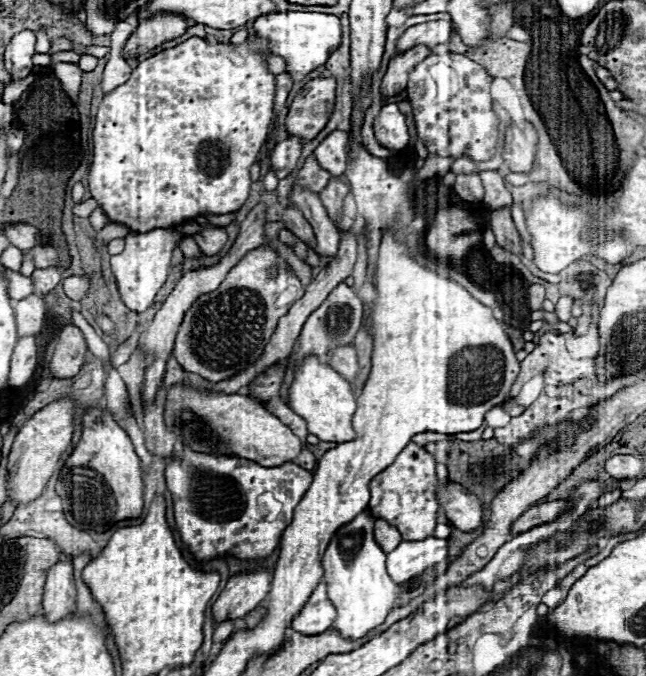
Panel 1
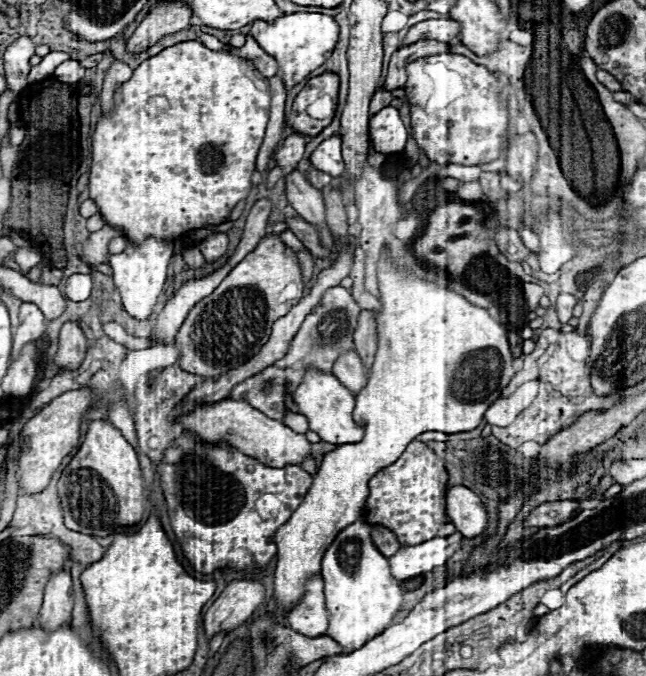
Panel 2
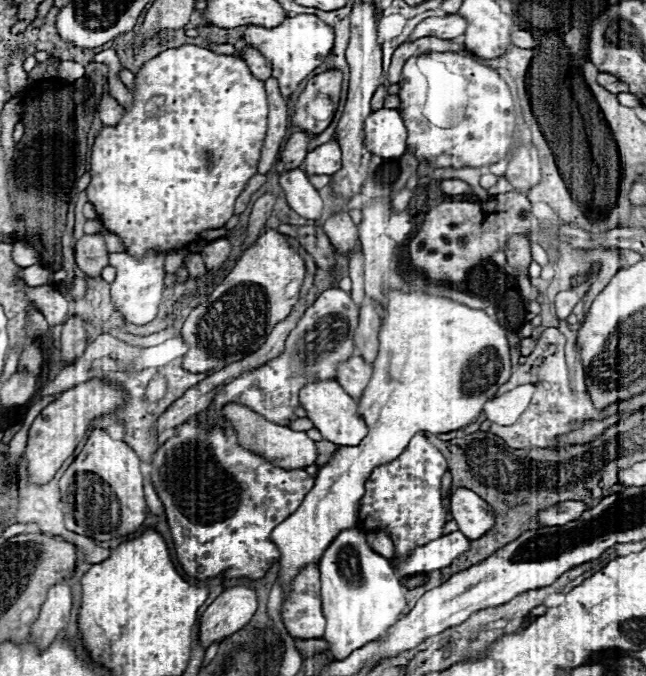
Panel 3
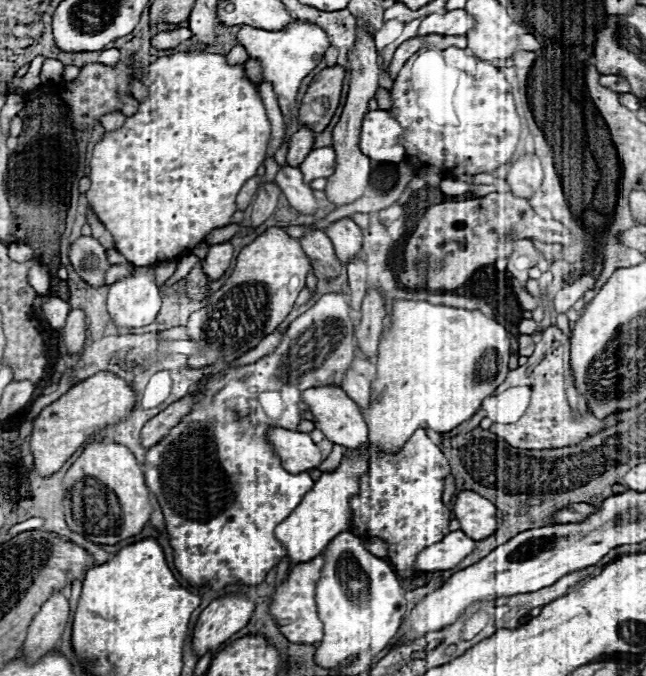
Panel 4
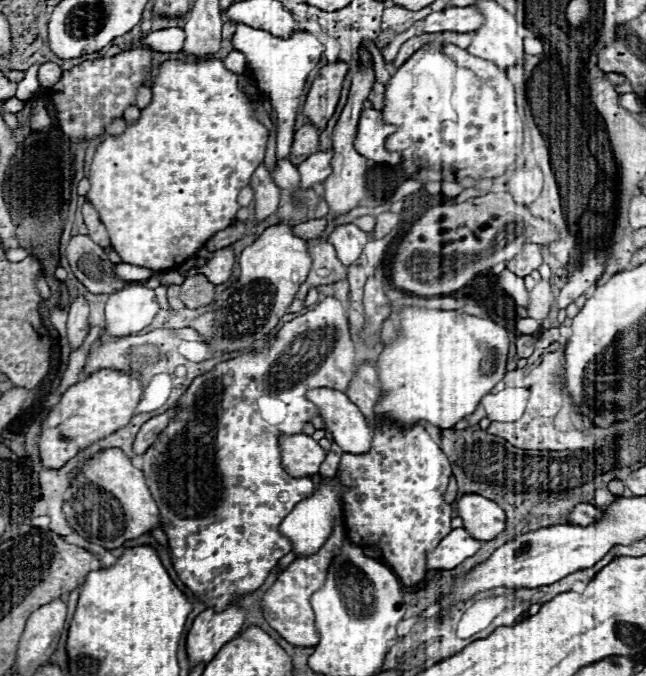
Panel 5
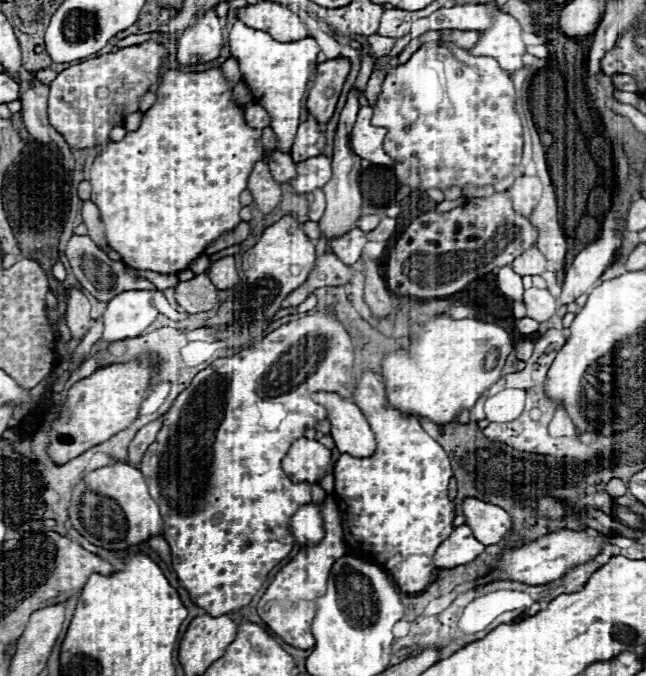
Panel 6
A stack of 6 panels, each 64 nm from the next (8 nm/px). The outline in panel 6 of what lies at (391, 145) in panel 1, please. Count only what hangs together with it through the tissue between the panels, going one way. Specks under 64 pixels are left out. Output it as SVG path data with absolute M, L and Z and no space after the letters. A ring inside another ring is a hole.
M362 106L352 130L352 148L362 160L368 160L372 164L392 166L394 160L382 150L382 140L386 136L386 130L372 126L370 120L372 120L372 108Z

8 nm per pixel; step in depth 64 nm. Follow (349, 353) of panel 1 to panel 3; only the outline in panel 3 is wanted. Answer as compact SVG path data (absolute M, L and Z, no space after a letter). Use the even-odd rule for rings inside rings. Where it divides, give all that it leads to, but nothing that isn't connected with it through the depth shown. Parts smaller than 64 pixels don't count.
M352 356L344 364L340 364L336 380L354 400L360 400L370 382L370 376L372 376L372 364L364 362L364 358L360 356Z

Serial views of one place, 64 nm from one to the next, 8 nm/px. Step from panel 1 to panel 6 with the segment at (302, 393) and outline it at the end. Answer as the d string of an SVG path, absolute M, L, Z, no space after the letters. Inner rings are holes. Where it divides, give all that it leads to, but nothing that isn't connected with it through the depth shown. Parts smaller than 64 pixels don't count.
M316 392L314 400L328 410L328 420L332 424L330 434L340 454L370 458L376 452L374 432L370 430L364 414L356 404L330 392Z

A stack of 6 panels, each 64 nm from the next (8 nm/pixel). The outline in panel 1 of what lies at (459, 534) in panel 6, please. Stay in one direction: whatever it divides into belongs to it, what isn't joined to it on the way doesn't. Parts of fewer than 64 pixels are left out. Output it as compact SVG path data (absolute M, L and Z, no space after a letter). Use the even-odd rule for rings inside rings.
M426 538L420 542L400 542L396 550L388 554L388 574L396 584L408 582L422 574L426 568L436 566L448 556L448 542L444 538Z

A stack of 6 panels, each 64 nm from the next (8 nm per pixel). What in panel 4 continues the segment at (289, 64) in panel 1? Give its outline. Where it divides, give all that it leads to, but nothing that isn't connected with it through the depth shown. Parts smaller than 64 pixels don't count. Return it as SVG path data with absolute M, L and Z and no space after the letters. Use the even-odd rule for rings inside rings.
M292 22L288 28L280 32L268 32L262 28L252 28L252 26L242 26L242 30L236 36L238 44L246 48L250 58L256 58L262 66L262 76L264 82L270 82L276 96L278 104L284 116L284 124L288 126L292 120L292 106L296 102L296 94L300 90L302 80L320 64L324 58L324 52L330 46L330 40L326 32L320 26L312 26L308 22Z

